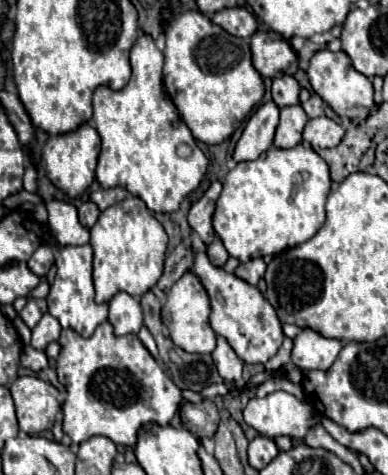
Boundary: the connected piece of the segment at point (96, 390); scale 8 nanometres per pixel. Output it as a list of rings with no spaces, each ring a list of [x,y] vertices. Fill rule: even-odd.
[[[109,321],[101,323],[91,337],[81,337],[73,329],[63,329],[59,337],[61,353],[57,357],[57,377],[59,383],[67,389],[67,399],[63,403],[63,431],[71,437],[75,445],[87,441],[93,435],[105,435],[117,445],[133,447],[137,431],[147,423],[167,425],[183,403],[181,389],[163,373],[147,347],[139,341],[137,335],[117,337]]]

